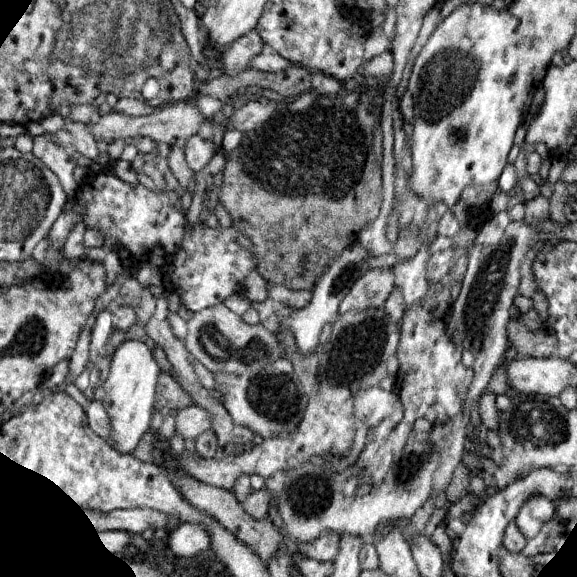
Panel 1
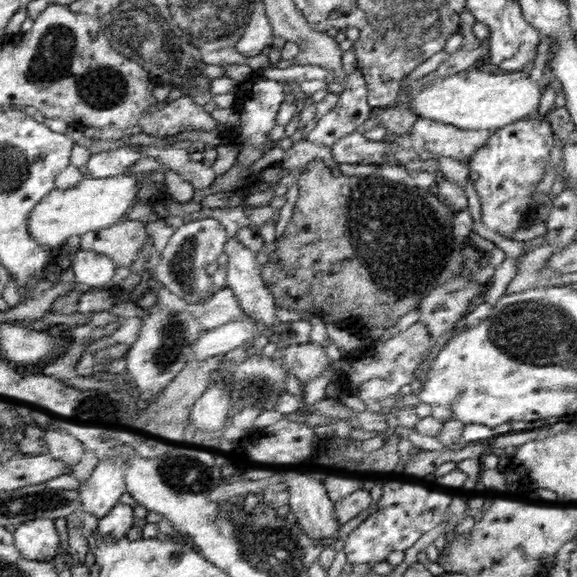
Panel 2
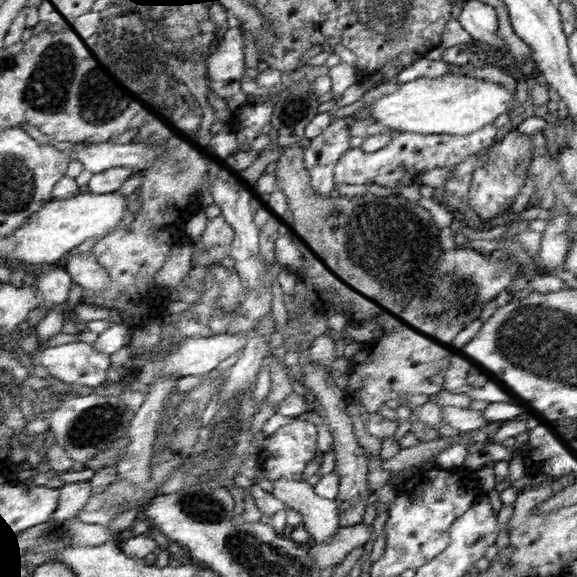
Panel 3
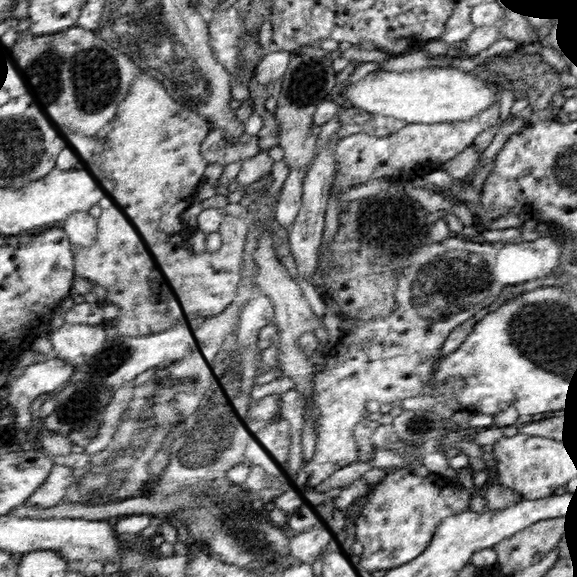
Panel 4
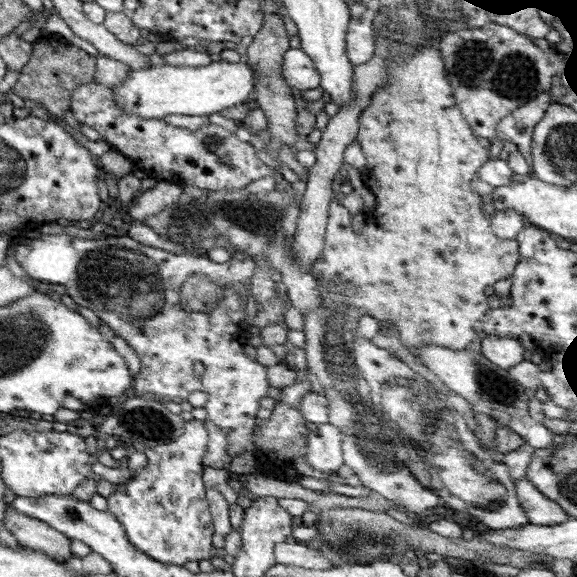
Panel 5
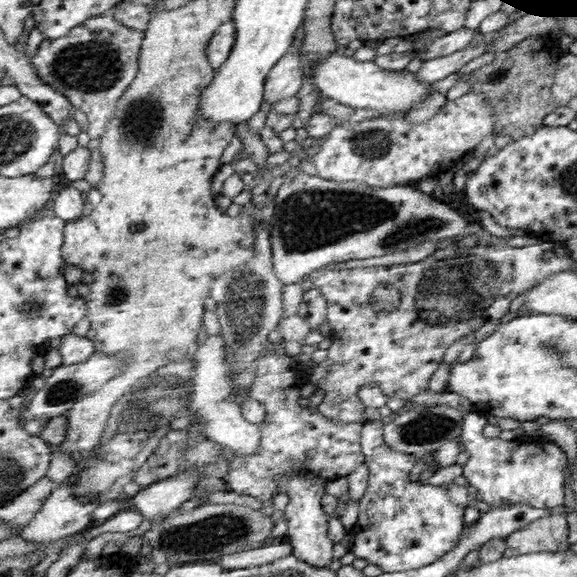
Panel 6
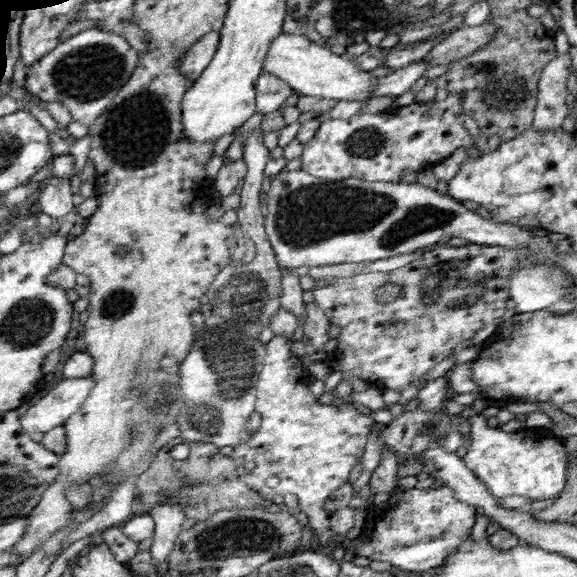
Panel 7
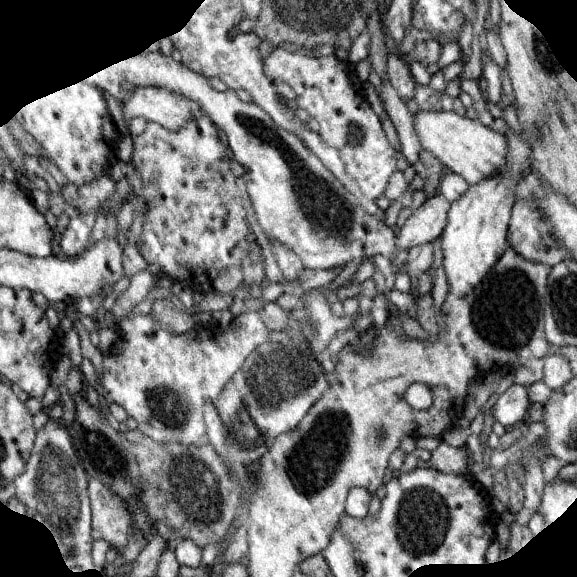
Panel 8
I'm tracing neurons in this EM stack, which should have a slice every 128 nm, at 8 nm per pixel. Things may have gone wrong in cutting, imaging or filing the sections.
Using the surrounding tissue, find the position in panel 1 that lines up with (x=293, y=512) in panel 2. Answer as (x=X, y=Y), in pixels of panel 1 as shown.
(x=507, y=393)

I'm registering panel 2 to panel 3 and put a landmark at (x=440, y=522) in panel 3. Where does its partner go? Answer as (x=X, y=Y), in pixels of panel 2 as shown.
(x=425, y=502)

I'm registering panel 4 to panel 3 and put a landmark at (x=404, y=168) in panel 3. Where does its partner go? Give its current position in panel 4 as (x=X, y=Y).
(x=409, y=157)

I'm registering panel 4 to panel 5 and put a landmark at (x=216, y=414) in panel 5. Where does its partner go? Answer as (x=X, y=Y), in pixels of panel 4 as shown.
(x=354, y=419)

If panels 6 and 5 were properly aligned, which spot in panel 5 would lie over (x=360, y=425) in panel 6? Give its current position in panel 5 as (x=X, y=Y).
(x=212, y=423)

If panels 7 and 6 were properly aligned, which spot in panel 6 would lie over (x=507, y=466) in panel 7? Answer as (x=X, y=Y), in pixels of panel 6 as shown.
(x=501, y=474)

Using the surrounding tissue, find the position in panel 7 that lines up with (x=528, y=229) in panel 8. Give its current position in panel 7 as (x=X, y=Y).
(x=186, y=63)

